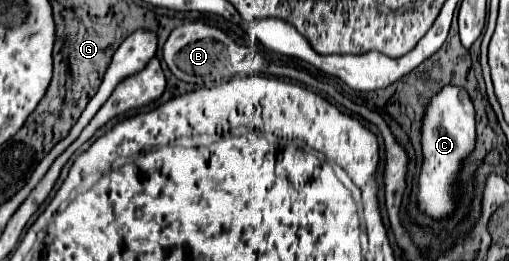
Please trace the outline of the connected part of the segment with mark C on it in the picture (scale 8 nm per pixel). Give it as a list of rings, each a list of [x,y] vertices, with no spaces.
[[[446,85],[432,101],[424,117],[422,125],[422,151],[424,151],[424,165],[422,173],[418,177],[418,203],[420,209],[432,215],[434,219],[440,219],[444,215],[450,215],[452,205],[452,193],[450,185],[456,179],[456,173],[460,169],[462,159],[474,149],[474,105],[462,87]]]

